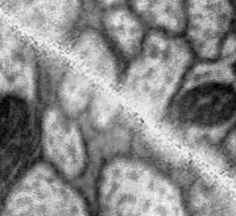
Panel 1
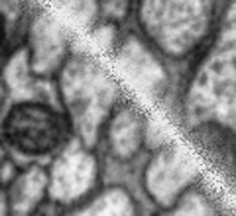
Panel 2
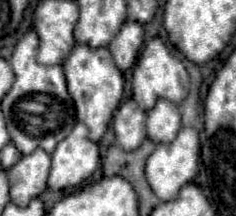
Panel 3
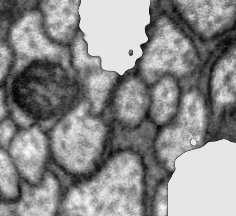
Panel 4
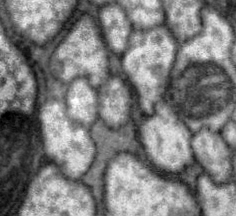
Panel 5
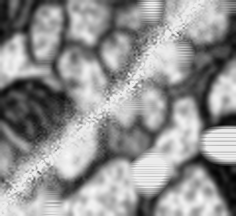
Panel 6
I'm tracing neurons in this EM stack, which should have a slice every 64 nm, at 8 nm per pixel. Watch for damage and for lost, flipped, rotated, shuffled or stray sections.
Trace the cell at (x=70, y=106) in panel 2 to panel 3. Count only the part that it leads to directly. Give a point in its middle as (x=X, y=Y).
(x=96, y=86)

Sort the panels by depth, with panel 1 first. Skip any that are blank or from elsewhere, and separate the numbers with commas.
1, 3, 2, 5, 4, 6

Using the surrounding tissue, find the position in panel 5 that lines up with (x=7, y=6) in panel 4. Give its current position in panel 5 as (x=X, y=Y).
(x=231, y=4)

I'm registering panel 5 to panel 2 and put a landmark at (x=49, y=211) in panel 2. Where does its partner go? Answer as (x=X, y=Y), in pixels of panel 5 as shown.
(x=193, y=174)

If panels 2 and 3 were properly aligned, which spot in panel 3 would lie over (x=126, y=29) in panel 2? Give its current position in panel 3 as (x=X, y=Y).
(x=152, y=34)

